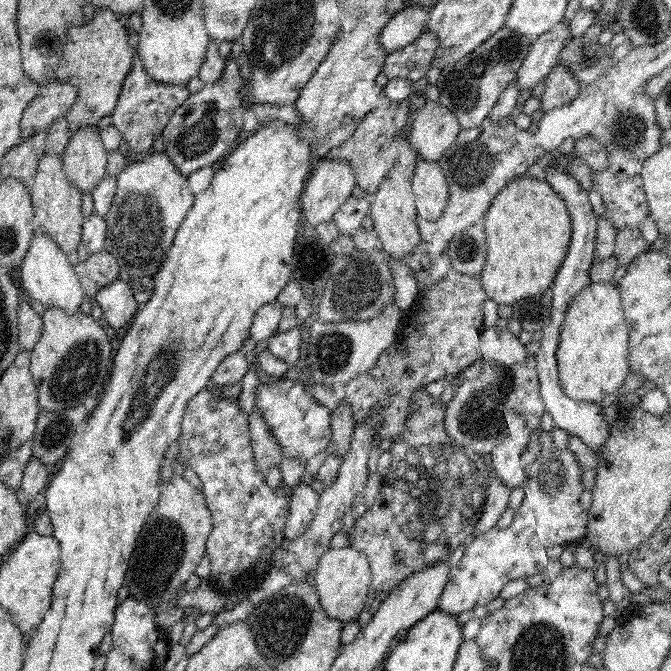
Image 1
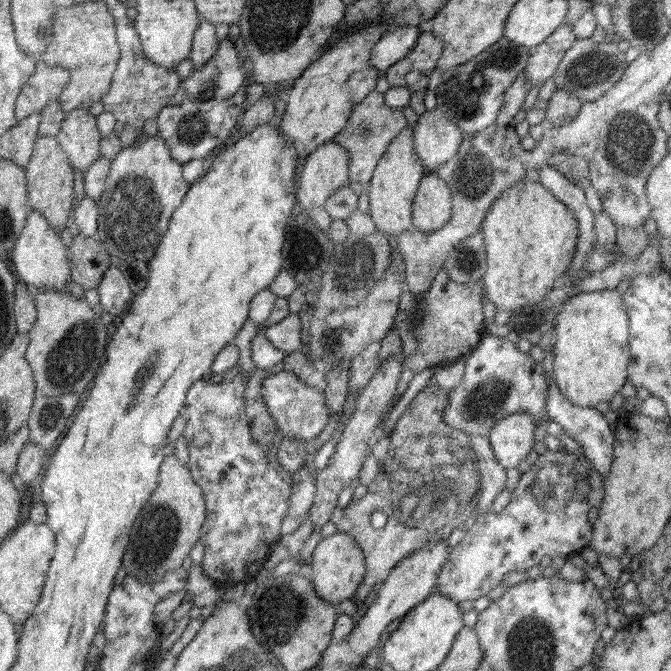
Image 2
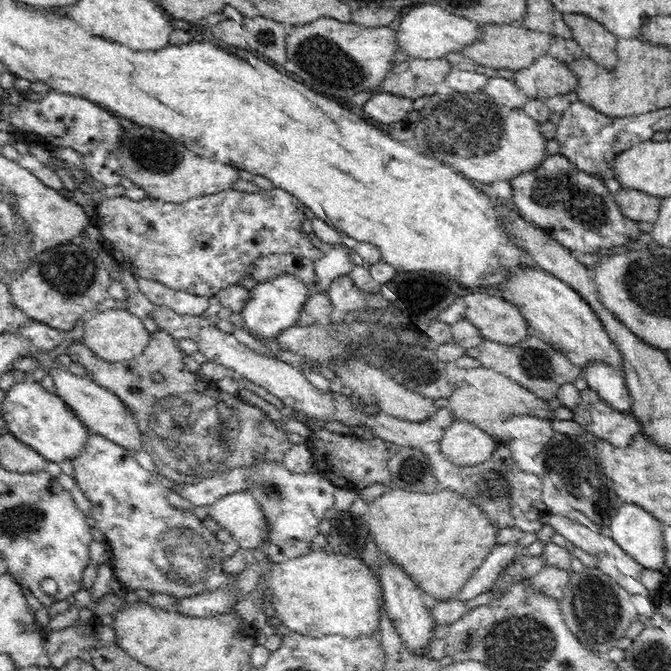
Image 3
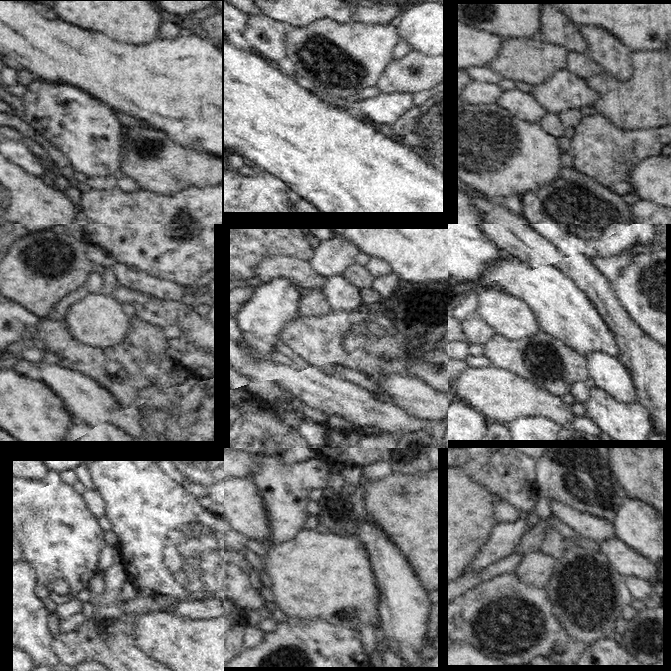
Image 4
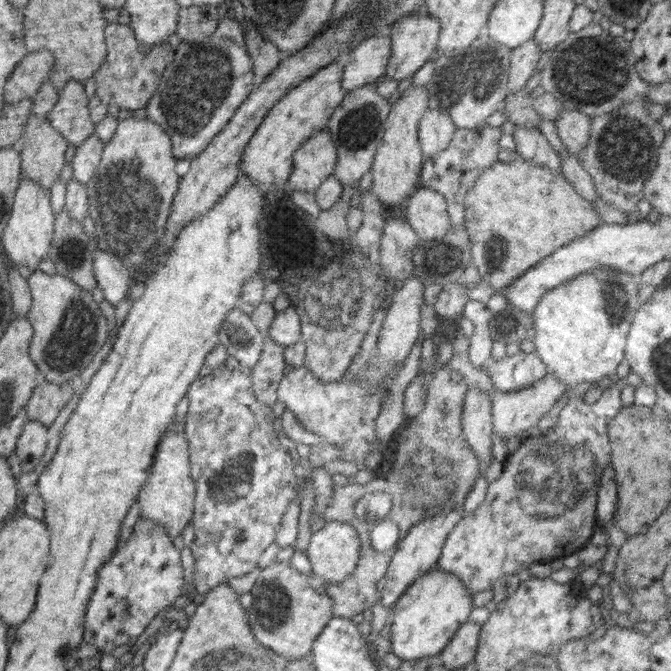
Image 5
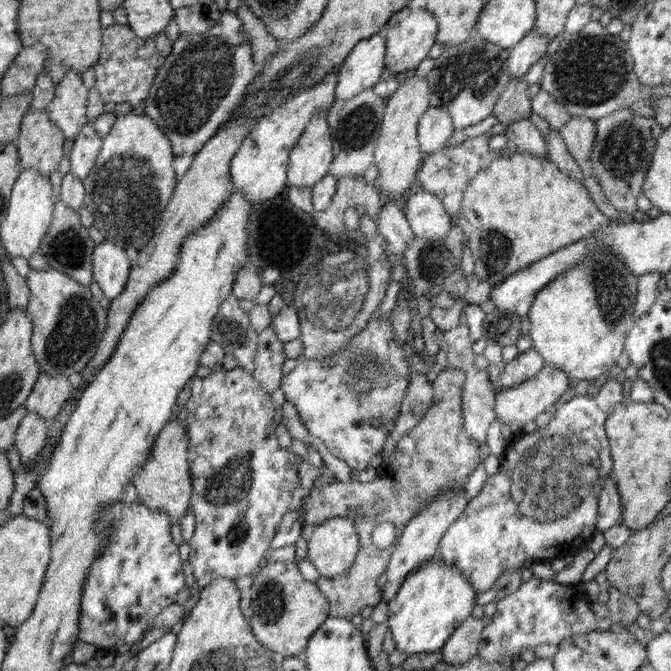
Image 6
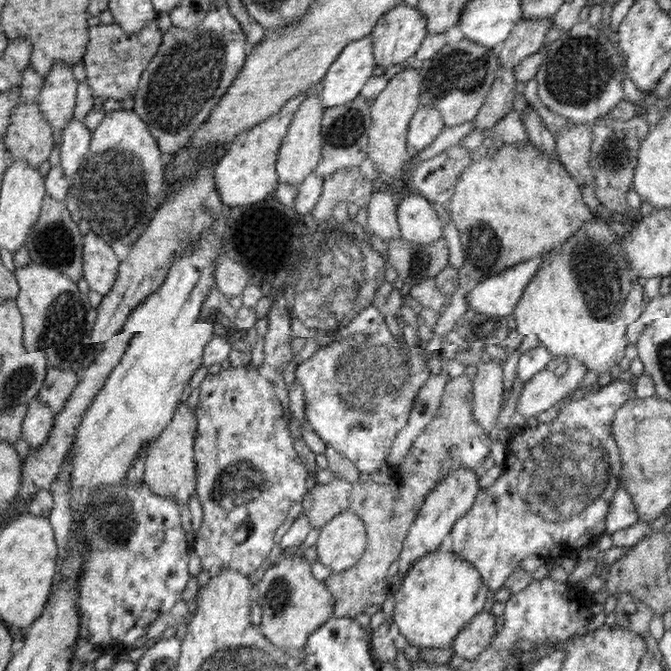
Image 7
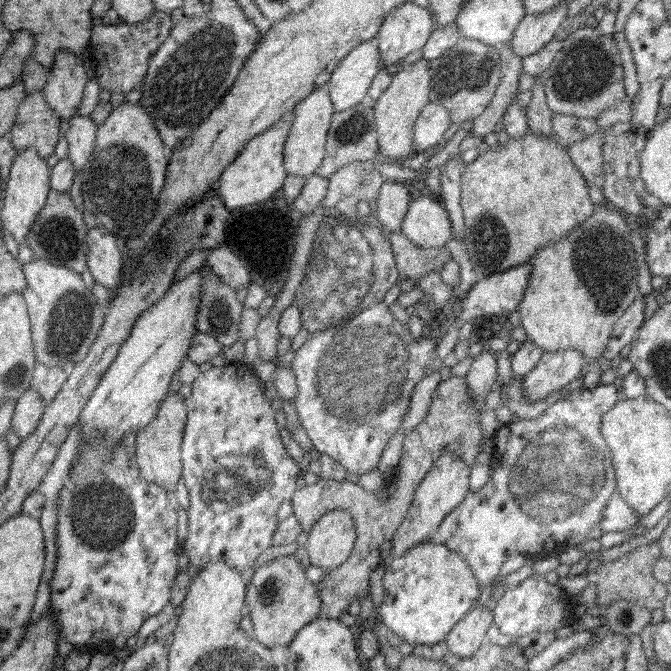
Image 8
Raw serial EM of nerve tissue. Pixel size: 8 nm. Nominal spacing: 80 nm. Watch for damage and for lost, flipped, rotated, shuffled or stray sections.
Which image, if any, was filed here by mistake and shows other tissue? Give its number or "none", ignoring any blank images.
none

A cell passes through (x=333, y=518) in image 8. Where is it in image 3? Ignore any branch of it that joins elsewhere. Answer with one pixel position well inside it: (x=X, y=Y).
(x=117, y=336)

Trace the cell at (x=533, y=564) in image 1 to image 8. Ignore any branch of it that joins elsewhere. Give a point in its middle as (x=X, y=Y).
(x=551, y=477)

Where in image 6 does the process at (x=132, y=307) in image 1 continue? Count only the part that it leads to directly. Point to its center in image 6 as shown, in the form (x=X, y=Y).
(x=111, y=268)

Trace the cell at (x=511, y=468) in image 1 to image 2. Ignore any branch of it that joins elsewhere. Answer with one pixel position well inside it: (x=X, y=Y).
(x=512, y=439)

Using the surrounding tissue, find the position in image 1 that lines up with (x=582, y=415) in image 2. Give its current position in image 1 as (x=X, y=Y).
(x=578, y=405)

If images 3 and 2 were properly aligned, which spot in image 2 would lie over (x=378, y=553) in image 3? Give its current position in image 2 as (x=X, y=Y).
(x=543, y=290)

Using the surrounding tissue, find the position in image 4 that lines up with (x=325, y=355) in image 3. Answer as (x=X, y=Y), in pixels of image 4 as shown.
(x=318, y=354)

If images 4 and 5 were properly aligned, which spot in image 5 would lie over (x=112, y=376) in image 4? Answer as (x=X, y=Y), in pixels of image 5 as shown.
(x=390, y=539)

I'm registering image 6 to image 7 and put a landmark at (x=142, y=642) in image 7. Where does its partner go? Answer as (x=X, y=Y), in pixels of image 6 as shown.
(x=133, y=643)

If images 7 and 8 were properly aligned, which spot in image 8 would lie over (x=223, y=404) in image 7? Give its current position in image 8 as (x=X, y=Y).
(x=214, y=405)

